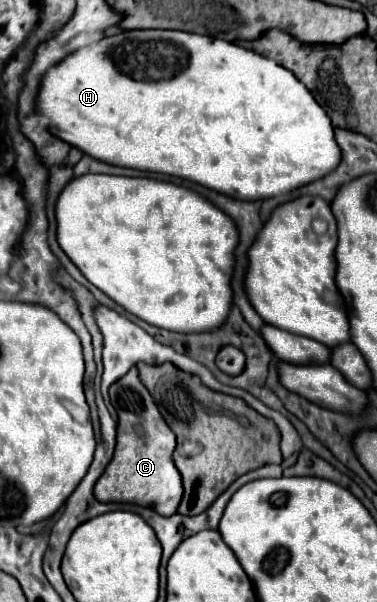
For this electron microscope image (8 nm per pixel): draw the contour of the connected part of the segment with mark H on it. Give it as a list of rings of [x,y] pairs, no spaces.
[[[126,30],[118,36],[108,36],[92,46],[86,46],[84,50],[78,50],[76,54],[70,54],[68,58],[64,58],[64,62],[56,64],[44,76],[36,110],[40,116],[48,118],[48,124],[52,126],[58,138],[64,138],[68,144],[78,146],[82,152],[102,162],[180,176],[180,178],[198,182],[206,188],[228,194],[232,198],[238,198],[238,200],[268,200],[280,194],[288,194],[296,188],[302,188],[306,184],[312,184],[328,176],[342,162],[340,146],[336,144],[336,138],[334,138],[332,120],[328,118],[326,110],[316,102],[312,92],[300,80],[296,80],[296,76],[290,70],[282,68],[280,64],[252,50],[240,48],[220,38],[208,38],[202,34],[190,34],[190,32],[180,32],[180,30]]]

